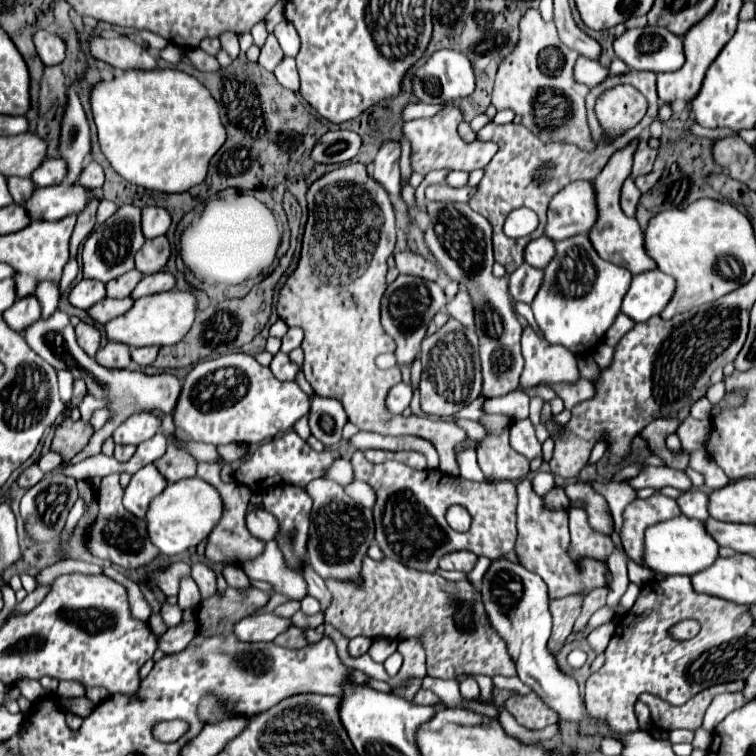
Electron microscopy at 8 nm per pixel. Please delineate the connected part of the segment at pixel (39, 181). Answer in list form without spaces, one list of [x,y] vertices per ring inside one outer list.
[[[46,158],[34,172],[32,180],[36,186],[54,186],[60,184],[66,176],[66,162],[62,158]]]

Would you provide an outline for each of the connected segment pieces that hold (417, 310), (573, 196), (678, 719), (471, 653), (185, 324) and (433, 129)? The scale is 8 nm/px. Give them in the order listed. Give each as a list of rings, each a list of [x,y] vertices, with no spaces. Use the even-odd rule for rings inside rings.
[[[398,276],[392,284],[388,284],[382,296],[382,326],[384,326],[384,332],[396,342],[394,354],[396,354],[398,366],[412,366],[412,362],[420,352],[420,342],[426,336],[430,320],[438,310],[446,306],[446,302],[448,302],[446,294],[436,282],[430,282],[418,276]]]
[[[572,182],[550,202],[546,236],[558,242],[576,234],[586,234],[594,224],[596,188],[592,182]]]
[[[728,682],[728,684],[720,684],[720,686],[710,686],[708,690],[702,690],[700,694],[692,696],[682,706],[670,706],[668,702],[662,702],[660,698],[656,698],[652,694],[644,694],[642,702],[650,708],[650,718],[654,722],[654,728],[660,728],[666,732],[676,730],[676,728],[696,730],[702,724],[704,712],[716,694],[736,692],[742,688],[744,688],[744,682]]]
[[[370,556],[362,562],[360,584],[352,580],[336,580],[328,578],[326,588],[332,594],[332,602],[326,608],[326,622],[338,628],[346,638],[366,636],[366,638],[418,638],[426,650],[426,668],[428,676],[436,678],[456,678],[458,674],[502,674],[516,676],[516,664],[508,658],[508,646],[500,634],[496,634],[494,626],[488,622],[488,614],[484,610],[482,594],[470,582],[452,582],[442,578],[440,574],[412,570],[392,558],[372,560]]]
[[[182,290],[160,292],[154,296],[138,298],[126,314],[110,320],[106,324],[106,336],[108,340],[124,342],[134,348],[168,346],[168,344],[180,342],[180,338],[188,334],[188,328],[192,328],[194,318],[196,318],[196,296],[192,292],[182,292]]]
[[[448,102],[442,112],[432,118],[420,118],[404,122],[404,136],[412,142],[412,168],[418,174],[428,174],[436,168],[452,168],[452,170],[466,170],[472,172],[476,168],[488,166],[494,158],[498,146],[494,142],[464,142],[458,136],[458,125],[462,122],[462,114],[456,104]]]

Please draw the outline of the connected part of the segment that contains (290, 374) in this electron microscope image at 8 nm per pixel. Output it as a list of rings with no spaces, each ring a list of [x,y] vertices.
[[[278,352],[278,354],[274,356],[272,364],[270,364],[270,370],[272,370],[272,374],[274,374],[278,380],[282,380],[282,382],[294,382],[296,376],[298,376],[298,372],[300,372],[300,366],[294,364],[294,362],[288,358],[288,354]]]

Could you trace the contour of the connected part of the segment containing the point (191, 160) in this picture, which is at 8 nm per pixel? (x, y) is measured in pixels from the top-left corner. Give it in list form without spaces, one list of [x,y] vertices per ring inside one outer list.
[[[172,68],[150,72],[116,72],[114,80],[100,82],[94,86],[90,104],[98,128],[100,150],[108,158],[112,168],[130,184],[156,192],[178,194],[202,184],[208,172],[210,158],[220,150],[220,146],[228,138],[228,132],[220,122],[218,102],[212,98],[212,94],[190,74]]]

